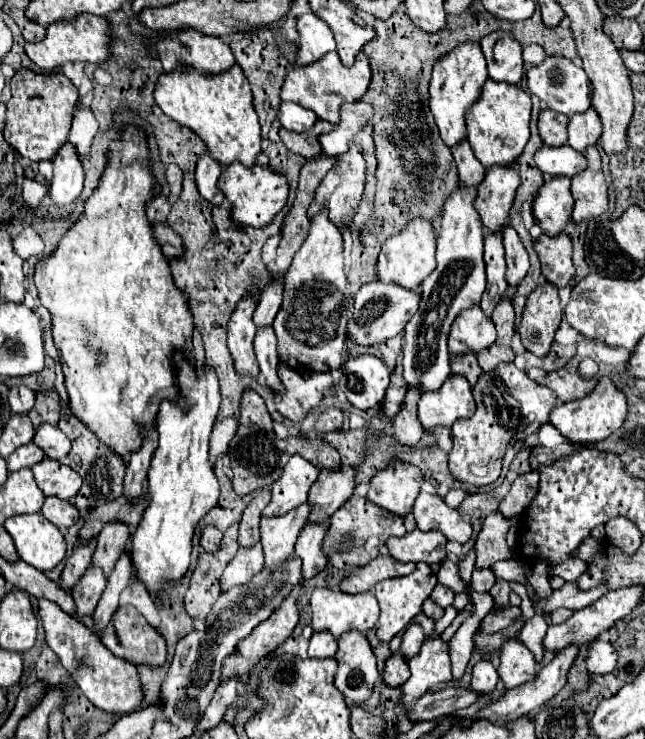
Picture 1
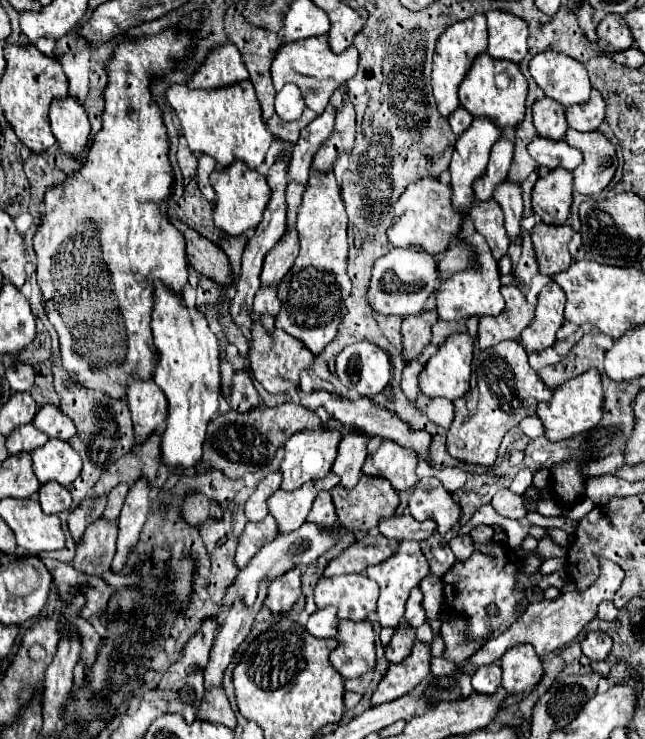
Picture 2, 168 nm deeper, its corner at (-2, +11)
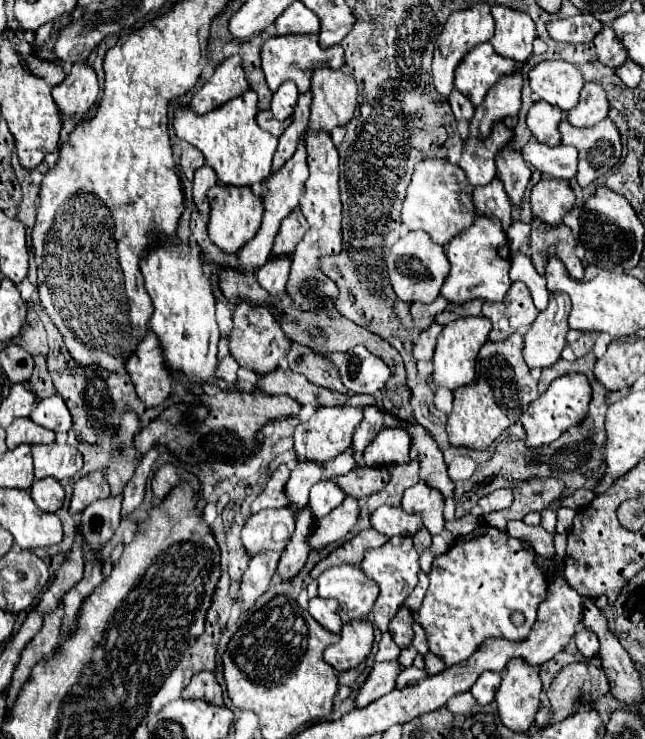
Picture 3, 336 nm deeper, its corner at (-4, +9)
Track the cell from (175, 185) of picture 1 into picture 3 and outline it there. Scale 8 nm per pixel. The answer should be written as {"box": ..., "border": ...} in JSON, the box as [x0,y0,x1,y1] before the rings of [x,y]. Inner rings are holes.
{"box":[180,143,204,181],"border":[[[182,143],[182,157],[180,157],[180,165],[188,177],[188,181],[194,179],[194,171],[200,169],[204,165],[204,157],[200,155],[198,149],[190,147],[188,143]]]}

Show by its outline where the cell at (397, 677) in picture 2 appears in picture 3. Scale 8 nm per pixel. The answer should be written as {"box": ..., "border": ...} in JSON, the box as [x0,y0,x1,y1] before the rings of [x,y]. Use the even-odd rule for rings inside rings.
{"box":[356,661,400,707],"border":[[[384,661],[374,663],[372,671],[368,673],[368,679],[362,683],[358,695],[356,695],[356,707],[366,707],[374,699],[380,699],[382,695],[390,693],[394,689],[394,681],[400,673],[400,667],[396,661]]]}

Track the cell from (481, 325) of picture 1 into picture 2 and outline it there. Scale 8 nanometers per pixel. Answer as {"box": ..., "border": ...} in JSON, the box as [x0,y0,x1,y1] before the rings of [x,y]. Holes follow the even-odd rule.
{"box":[436,233,504,321],"border":[[[472,233],[466,237],[468,243],[476,249],[478,253],[478,263],[480,269],[468,269],[464,273],[450,275],[436,293],[436,305],[438,305],[438,315],[444,321],[460,321],[468,317],[494,317],[504,311],[504,299],[500,295],[500,273],[498,273],[498,263],[494,261],[488,243],[480,233]]]}

